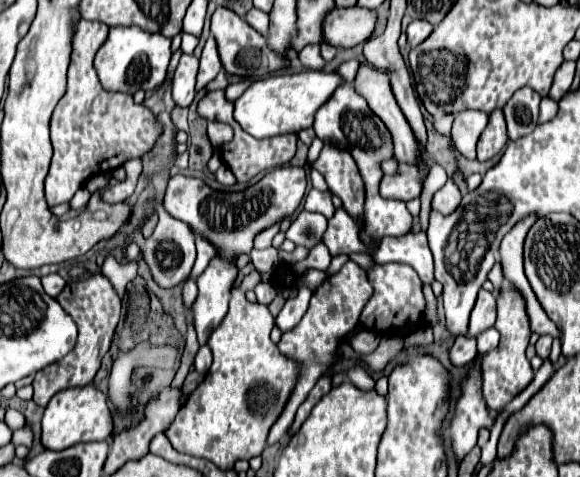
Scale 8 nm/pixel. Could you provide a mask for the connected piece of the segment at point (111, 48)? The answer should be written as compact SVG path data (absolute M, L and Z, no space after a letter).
M111 27L107 43L95 55L95 69L101 85L107 91L121 91L133 95L137 89L153 91L165 81L167 67L171 61L171 39L149 33L139 27Z

